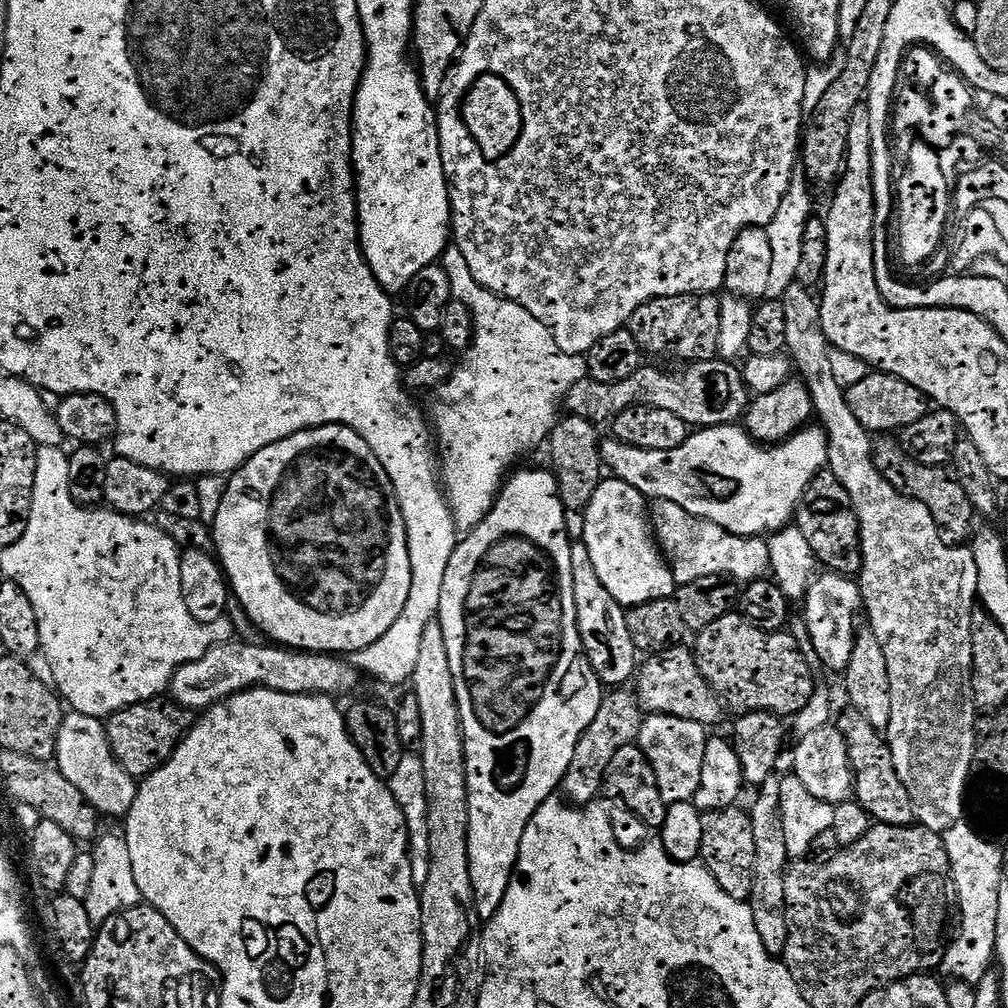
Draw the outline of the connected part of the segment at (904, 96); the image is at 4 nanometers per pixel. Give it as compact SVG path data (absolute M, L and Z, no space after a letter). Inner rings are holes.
M908 44L900 54L902 58L903 78L898 78L901 89L908 88L912 93L901 90L898 94L898 109L896 110L895 123L906 124L909 129L920 126L926 132L926 138L920 142L921 147L930 153L935 148L952 149L954 144L973 144L981 142L980 124L984 118L990 122L990 97L988 92L972 86L962 74L950 66L950 62L936 58L934 54L922 50L920 46Z

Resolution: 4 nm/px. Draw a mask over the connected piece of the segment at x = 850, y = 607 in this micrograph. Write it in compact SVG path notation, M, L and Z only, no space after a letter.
M825 571L823 575L817 575L809 585L808 591L802 599L802 613L806 620L806 626L809 627L810 638L813 639L814 647L818 650L818 655L825 663L828 672L844 674L847 673L850 656L854 654L854 642L856 641L856 629L858 627L856 619L859 616L861 619L862 616L860 586L855 579L840 576L837 572Z

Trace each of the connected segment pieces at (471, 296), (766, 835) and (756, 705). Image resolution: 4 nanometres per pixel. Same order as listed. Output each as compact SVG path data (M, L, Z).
M454 246L445 248L442 266L446 270L446 278L450 278L452 299L465 304L472 315L472 343L468 345L463 353L463 356L465 355L464 361L461 364L457 363L453 367L452 377L435 389L436 401L432 404L432 416L430 412L430 427L434 433L435 443L438 445L438 475L444 489L444 496L448 500L448 508L452 511L454 526L457 533L467 534L473 532L484 521L486 514L490 514L490 510L496 505L496 497L499 496L506 477L519 465L516 463L527 452L534 451L544 439L547 441L551 437L552 428L562 412L564 397L567 396L571 388L578 386L578 382L582 382L588 376L588 361L584 356L571 356L562 350L558 350L550 330L546 326L542 326L542 322L538 322L538 318L534 318L534 314L530 314L530 310L526 310L514 302L510 302L504 296L499 296L483 288L474 278L474 274L470 274L470 266L466 266L466 258L462 258L462 250L458 250Z
M773 778L767 780L765 784L759 785L758 792L760 797L756 800L756 805L750 808L750 815L752 818L752 825L754 826L754 846L756 847L756 877L754 878L754 886L752 887L752 899L750 901L752 905L752 913L754 914L754 926L758 926L758 935L762 938L762 946L766 946L768 953L774 957L783 957L784 951L786 950L786 944L788 942L788 911L786 910L786 878L784 873L788 870L790 863L790 857L786 850L786 834L782 830L782 810L780 809L780 780Z
M732 610L718 622L710 622L695 640L698 670L729 709L737 708L740 714L773 712L781 718L792 718L810 701L814 690L810 669L787 630L764 632Z

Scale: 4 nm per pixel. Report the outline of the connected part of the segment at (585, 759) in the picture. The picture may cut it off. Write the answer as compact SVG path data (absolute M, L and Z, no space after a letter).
M612 690L605 695L602 706L598 706L598 715L594 717L594 722L590 722L574 750L570 770L566 770L564 775L562 792L569 796L567 799L573 805L591 804L601 795L610 761L614 759L614 754L618 754L618 750L622 750L622 746L630 746L639 741L645 715L645 709L635 691Z

